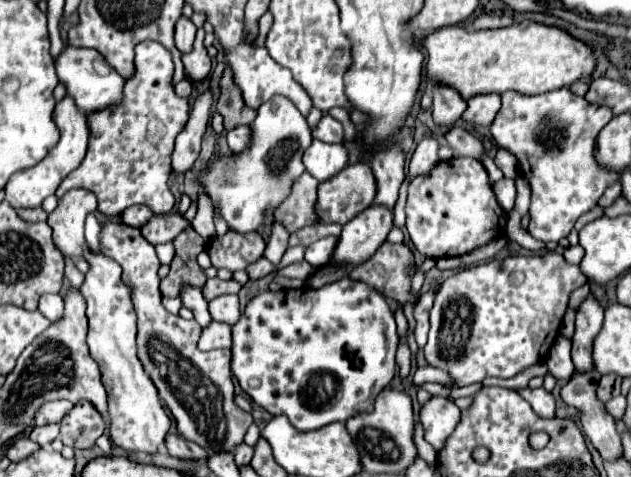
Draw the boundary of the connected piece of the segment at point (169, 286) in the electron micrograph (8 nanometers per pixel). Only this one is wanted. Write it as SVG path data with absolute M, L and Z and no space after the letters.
M188 226L184 228L184 232L176 236L174 246L176 246L176 256L170 264L172 270L168 278L160 282L160 292L170 298L180 296L182 284L190 284L196 288L202 288L202 284L206 284L206 274L196 262L196 256L206 248L202 236L192 226Z

